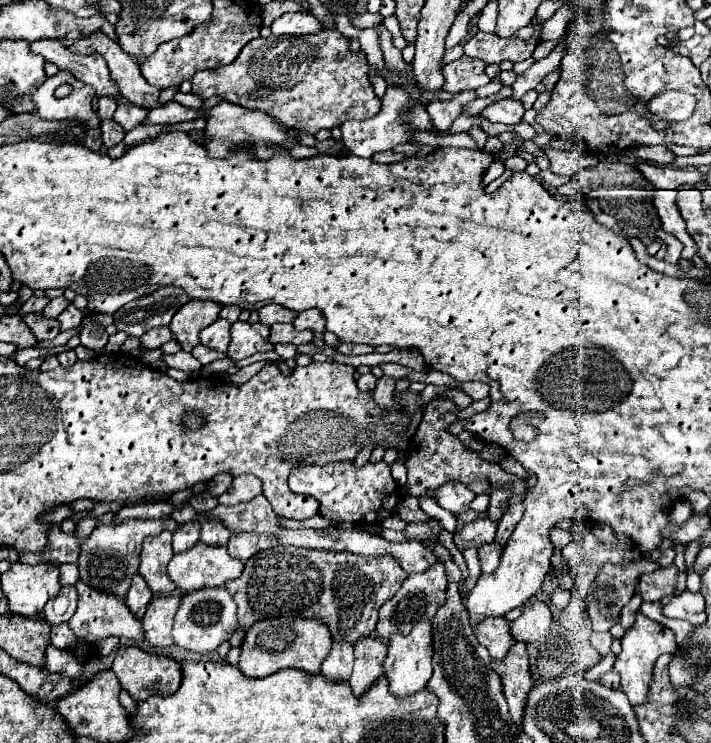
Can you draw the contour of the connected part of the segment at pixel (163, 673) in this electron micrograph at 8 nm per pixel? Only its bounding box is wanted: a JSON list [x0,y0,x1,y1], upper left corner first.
[111,646,181,702]

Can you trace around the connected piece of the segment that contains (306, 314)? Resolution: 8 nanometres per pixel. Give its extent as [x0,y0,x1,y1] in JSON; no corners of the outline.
[293,310,325,332]

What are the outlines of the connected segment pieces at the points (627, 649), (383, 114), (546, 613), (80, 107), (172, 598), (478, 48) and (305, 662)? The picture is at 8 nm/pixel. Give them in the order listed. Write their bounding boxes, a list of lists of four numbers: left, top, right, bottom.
[[615,612,677,706],[341,86,413,158],[511,596,559,650],[33,72,99,128],[141,594,179,648],[465,18,541,64],[239,616,331,678]]

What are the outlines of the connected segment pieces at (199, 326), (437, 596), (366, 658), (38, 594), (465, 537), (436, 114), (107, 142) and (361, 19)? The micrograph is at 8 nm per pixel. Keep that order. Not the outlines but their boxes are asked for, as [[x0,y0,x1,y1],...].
[[169,300,219,352],[377,560,447,640],[349,636,387,696],[1,562,61,618],[455,512,497,550],[427,90,477,132],[100,120,126,148],[349,12,383,28]]

